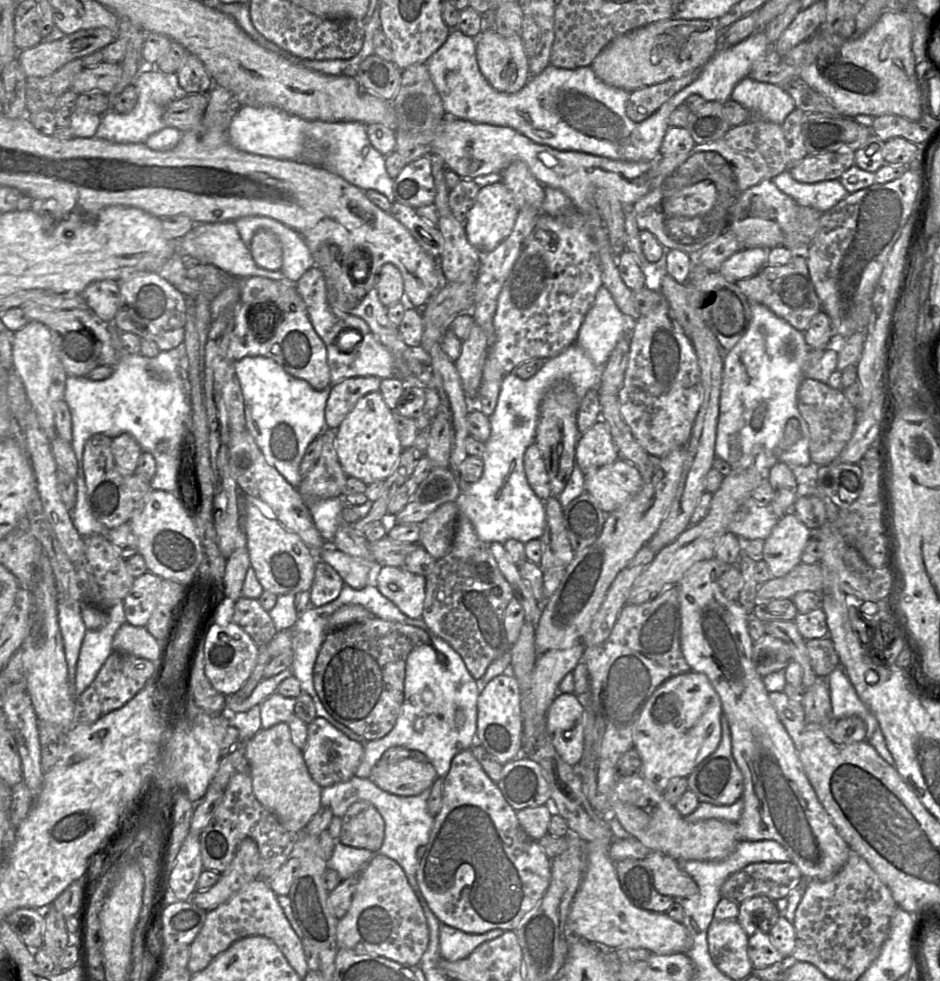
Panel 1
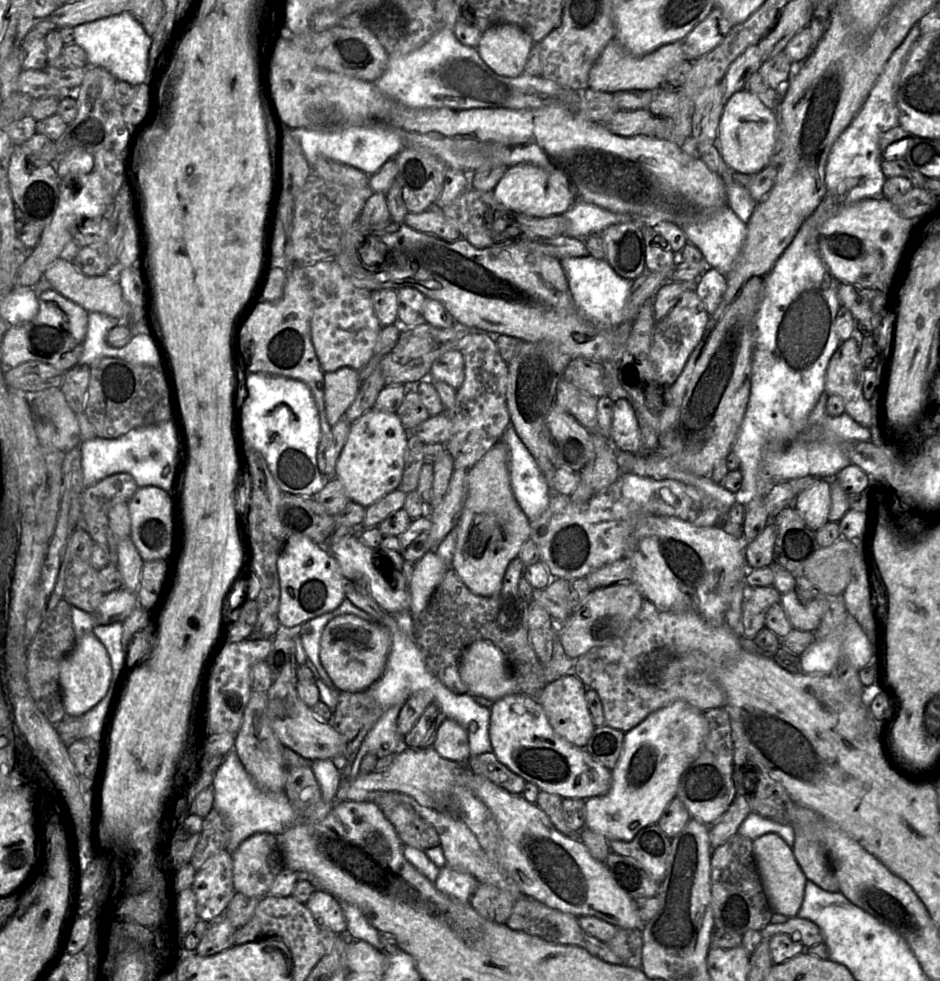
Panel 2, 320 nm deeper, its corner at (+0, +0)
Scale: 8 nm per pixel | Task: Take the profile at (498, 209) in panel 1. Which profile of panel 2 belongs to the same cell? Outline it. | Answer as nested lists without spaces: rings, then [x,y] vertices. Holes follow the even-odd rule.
[[[532,164],[508,168],[492,192],[507,209],[534,218],[548,218],[566,213],[576,202],[574,194],[546,170]]]

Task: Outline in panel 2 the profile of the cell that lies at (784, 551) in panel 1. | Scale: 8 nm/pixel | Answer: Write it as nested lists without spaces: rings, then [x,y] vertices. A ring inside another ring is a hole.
[[[819,479],[797,494],[792,506],[806,524],[817,532],[829,522],[831,504],[829,480]]]

